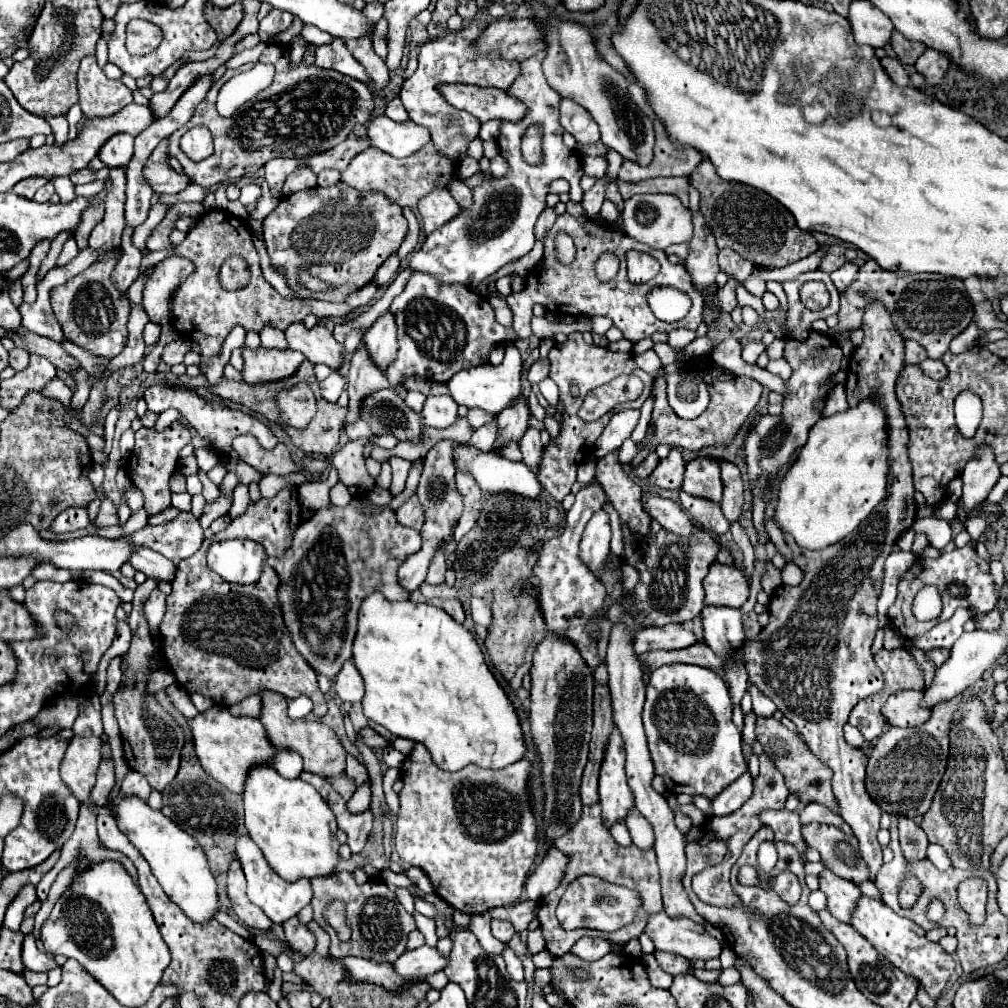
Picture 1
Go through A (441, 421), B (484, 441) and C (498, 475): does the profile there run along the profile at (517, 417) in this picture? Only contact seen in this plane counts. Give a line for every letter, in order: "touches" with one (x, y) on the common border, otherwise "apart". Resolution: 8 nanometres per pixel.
A: apart
B: touches (496, 434)
C: touches (496, 452)

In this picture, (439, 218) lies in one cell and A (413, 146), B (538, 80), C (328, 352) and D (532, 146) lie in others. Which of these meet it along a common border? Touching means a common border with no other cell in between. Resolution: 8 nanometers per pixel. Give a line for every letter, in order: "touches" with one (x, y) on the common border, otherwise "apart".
A: apart
B: touches (445, 223)
C: apart
D: apart

